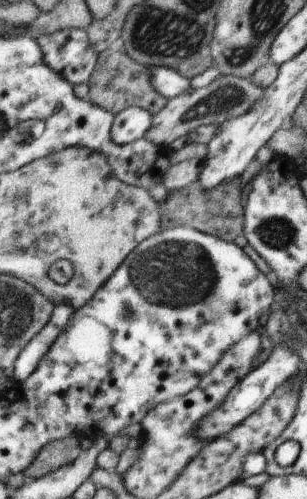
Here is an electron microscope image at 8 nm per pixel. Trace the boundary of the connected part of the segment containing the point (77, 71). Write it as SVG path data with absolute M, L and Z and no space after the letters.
M66 29L36 38L45 54L45 61L73 85L90 82L99 54L90 44L87 29Z

